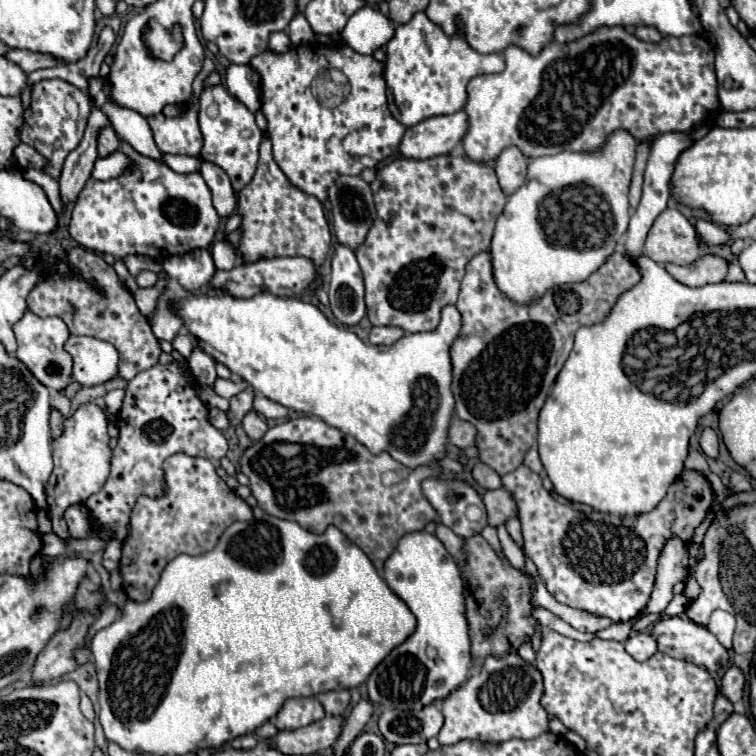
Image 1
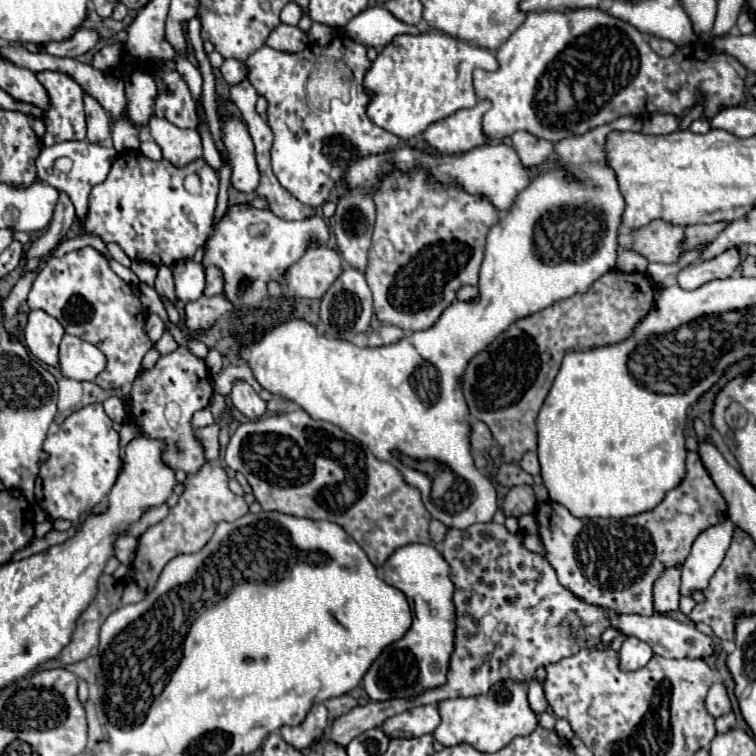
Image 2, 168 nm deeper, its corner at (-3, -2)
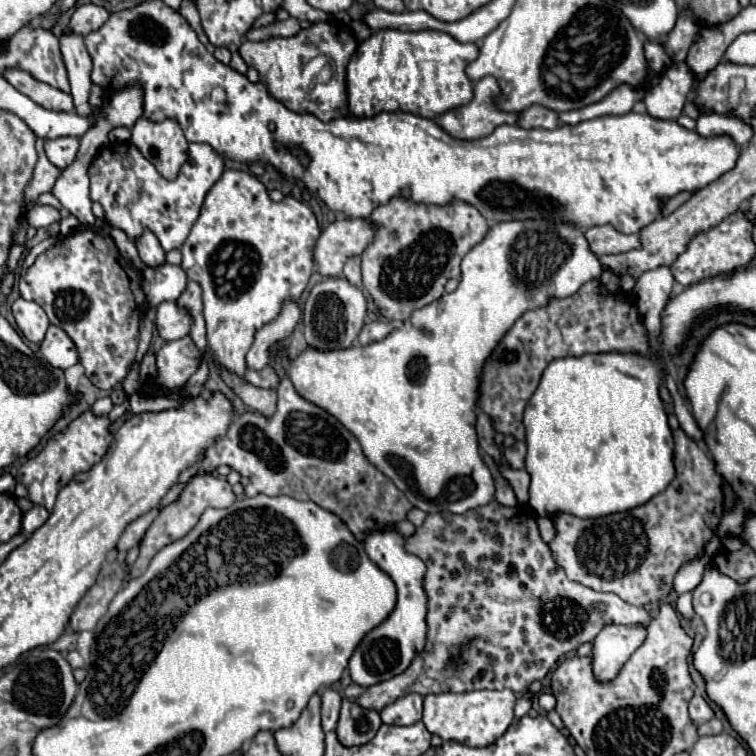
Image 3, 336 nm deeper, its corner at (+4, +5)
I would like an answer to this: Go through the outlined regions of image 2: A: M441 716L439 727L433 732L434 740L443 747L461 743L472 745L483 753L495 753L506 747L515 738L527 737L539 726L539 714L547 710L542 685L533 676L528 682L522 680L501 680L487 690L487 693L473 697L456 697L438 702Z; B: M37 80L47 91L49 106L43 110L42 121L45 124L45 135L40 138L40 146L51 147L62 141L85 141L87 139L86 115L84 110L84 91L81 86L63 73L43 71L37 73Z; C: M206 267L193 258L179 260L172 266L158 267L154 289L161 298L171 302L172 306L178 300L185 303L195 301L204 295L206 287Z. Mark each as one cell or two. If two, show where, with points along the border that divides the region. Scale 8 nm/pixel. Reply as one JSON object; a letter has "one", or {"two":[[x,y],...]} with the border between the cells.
{"A":{"two":[[528,682],[528,702],[538,714]]},"B":"one","C":{"two":[[170,266],[174,281],[174,293],[178,299]]}}

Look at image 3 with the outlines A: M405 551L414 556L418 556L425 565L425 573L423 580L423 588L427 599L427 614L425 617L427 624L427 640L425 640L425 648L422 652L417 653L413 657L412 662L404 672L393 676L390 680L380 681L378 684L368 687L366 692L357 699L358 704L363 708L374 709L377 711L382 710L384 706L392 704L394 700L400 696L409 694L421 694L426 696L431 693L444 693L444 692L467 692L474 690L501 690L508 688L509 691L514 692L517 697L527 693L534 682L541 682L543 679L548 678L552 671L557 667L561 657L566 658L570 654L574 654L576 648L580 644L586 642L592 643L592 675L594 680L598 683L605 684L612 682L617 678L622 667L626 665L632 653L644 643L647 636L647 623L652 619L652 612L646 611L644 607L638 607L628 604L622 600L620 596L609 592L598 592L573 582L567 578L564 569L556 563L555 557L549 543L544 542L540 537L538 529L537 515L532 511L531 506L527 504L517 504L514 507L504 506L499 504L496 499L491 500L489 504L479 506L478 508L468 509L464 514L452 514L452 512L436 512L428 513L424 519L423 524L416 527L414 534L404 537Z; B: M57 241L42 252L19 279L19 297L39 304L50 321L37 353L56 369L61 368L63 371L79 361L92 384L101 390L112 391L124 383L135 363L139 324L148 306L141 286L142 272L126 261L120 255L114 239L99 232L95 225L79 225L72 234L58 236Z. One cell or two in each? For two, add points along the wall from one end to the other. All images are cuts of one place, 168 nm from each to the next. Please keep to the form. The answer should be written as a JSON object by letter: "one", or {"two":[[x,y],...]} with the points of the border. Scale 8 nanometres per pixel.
{"A":{"two":[[646,625],[638,622],[627,624],[608,623],[599,630],[591,642]]},"B":{"two":[[50,325],[57,325],[67,335],[75,346],[79,360]]}}

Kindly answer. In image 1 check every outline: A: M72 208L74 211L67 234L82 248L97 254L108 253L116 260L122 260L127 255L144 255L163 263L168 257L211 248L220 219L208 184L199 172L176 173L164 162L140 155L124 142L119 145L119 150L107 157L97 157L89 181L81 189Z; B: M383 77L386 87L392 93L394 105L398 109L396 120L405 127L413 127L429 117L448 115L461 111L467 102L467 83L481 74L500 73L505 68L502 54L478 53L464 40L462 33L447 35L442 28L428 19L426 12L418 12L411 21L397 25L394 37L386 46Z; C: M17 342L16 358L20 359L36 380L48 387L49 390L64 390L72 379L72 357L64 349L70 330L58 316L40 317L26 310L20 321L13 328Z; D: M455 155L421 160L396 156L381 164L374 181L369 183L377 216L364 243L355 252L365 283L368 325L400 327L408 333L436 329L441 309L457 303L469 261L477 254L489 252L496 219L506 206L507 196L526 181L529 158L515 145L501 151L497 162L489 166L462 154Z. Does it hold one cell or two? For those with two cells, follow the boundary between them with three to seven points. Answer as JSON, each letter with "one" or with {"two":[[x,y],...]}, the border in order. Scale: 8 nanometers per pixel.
{"A":{"two":[[118,150],[130,161],[130,166],[117,176],[111,178],[90,178]]},"B":"one","C":"one","D":{"two":[[494,165],[498,184],[507,195]]}}

